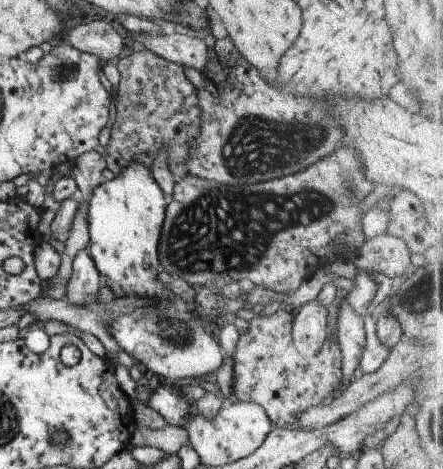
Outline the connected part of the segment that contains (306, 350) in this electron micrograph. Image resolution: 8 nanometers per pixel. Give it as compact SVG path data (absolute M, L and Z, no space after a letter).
M309 301L305 303L299 310L293 311L294 320L292 321L292 340L294 348L298 350L305 358L313 358L316 356L317 351L322 349L323 343L328 338L327 326L327 307L320 306L318 301Z

